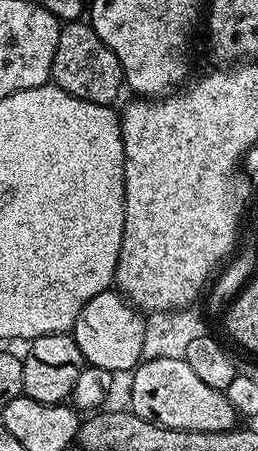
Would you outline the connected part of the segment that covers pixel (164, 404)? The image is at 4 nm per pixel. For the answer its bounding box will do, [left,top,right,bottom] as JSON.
[131,354,239,433]

